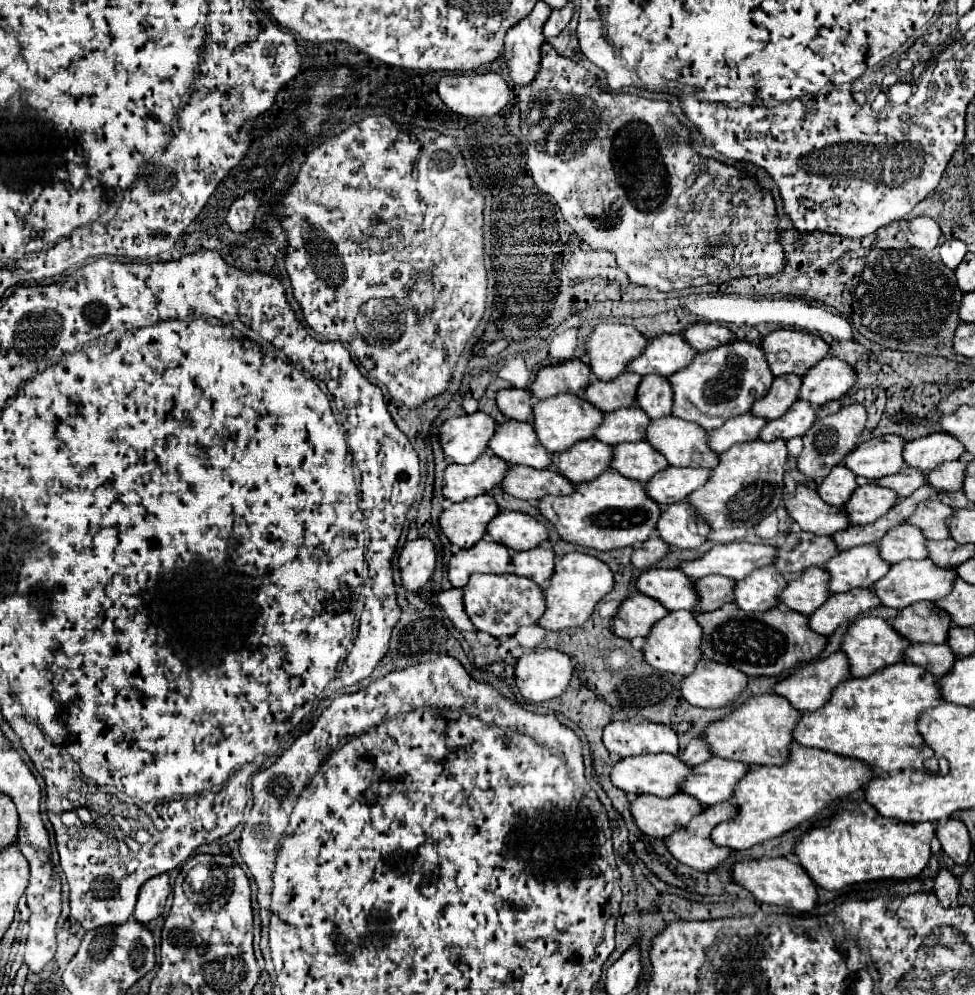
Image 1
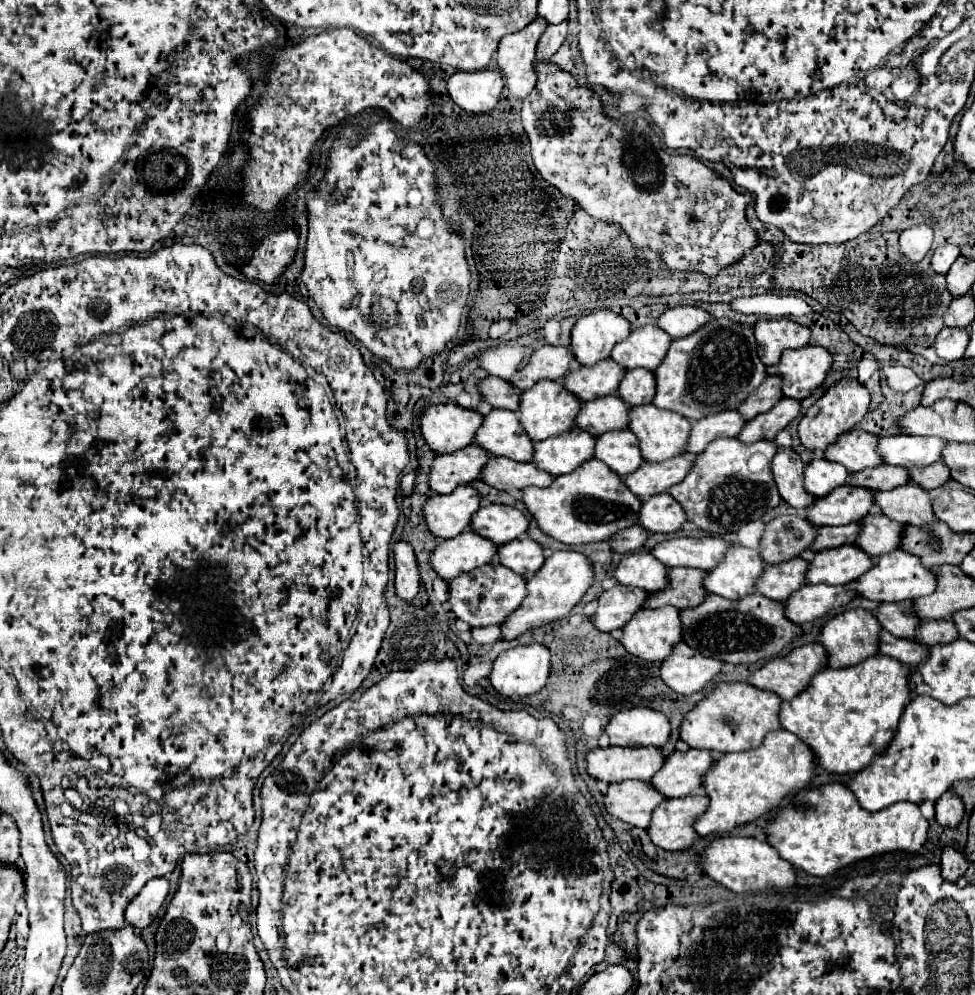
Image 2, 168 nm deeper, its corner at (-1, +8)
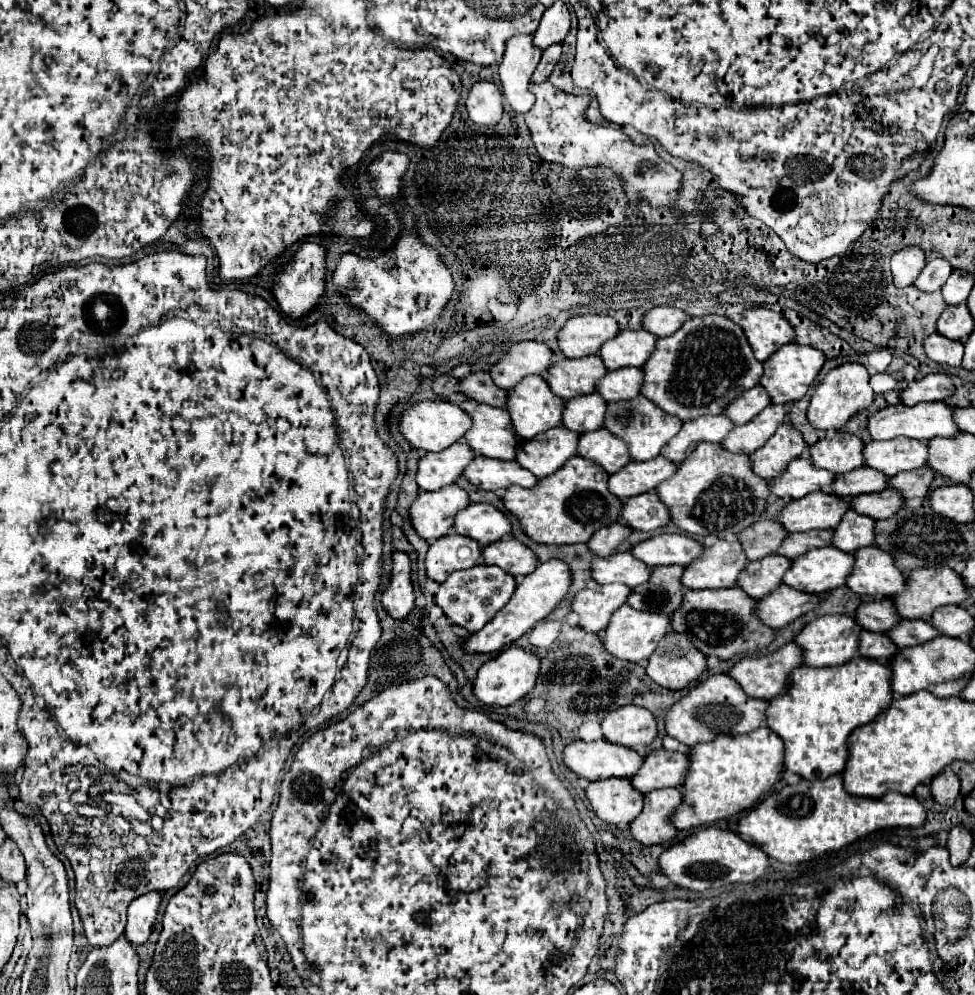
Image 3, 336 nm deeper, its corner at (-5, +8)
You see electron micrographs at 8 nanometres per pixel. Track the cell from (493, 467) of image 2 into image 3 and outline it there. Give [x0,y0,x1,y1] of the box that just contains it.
[464,455,540,495]

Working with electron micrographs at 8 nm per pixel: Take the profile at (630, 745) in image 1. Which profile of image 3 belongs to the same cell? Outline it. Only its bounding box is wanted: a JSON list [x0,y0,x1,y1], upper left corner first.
[602,705,658,747]

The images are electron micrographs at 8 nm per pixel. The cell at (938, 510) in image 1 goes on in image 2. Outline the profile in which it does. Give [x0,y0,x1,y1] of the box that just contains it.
[874,483,936,525]

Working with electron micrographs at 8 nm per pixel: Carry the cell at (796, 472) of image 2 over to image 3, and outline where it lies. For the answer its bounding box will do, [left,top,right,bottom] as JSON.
[750,425,804,481]

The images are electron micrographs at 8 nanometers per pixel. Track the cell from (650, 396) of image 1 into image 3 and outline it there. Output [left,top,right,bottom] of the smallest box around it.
[596,367,644,401]

